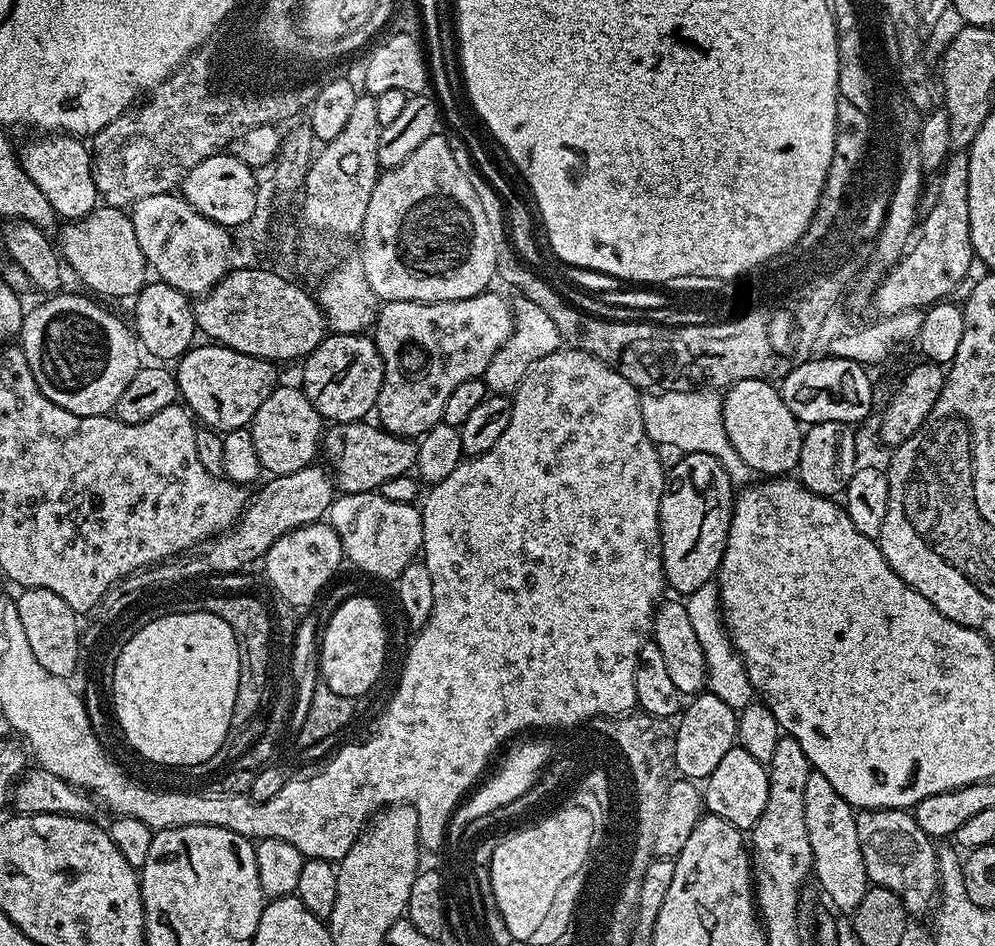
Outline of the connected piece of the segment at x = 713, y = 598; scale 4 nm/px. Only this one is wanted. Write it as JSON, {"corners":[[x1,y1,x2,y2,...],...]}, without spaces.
{"corners":[[715,587,699,588,687,593,686,603,690,614,690,623,694,625,694,635,702,646,702,654,706,654,706,670,708,671,707,691,722,698,727,706,739,710,753,703,752,683,746,674,746,666,736,652,732,639,728,636,728,628,724,625,724,614,720,607,720,594]]}

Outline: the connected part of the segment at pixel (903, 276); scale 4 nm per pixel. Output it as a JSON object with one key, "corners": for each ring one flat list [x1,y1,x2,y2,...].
{"corners":[[953,151,938,173,936,201,932,208,923,213,914,243,874,290,870,304,873,309,876,307,877,317,927,310,934,304,947,301,951,297,948,295,963,285,974,259,970,238,969,178,967,151]]}

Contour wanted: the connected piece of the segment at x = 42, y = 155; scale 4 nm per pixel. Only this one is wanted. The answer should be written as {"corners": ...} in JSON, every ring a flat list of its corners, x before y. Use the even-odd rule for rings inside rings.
{"corners":[[40,134,37,140,28,140,18,148,20,165,26,174,46,194,46,202,61,221,81,220,96,211,98,197,92,177,92,153,83,139,67,134]]}

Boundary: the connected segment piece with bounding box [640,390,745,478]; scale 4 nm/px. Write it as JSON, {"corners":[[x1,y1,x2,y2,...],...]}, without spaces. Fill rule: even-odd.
{"corners":[[719,391,644,394,640,398,640,409,644,429,653,444,670,443,677,445,683,452,710,454,710,458,718,458,718,462,722,462,722,470,726,470,728,476,734,478,738,473,743,473,744,463,738,458,738,450,734,450,726,434,724,402]]}

